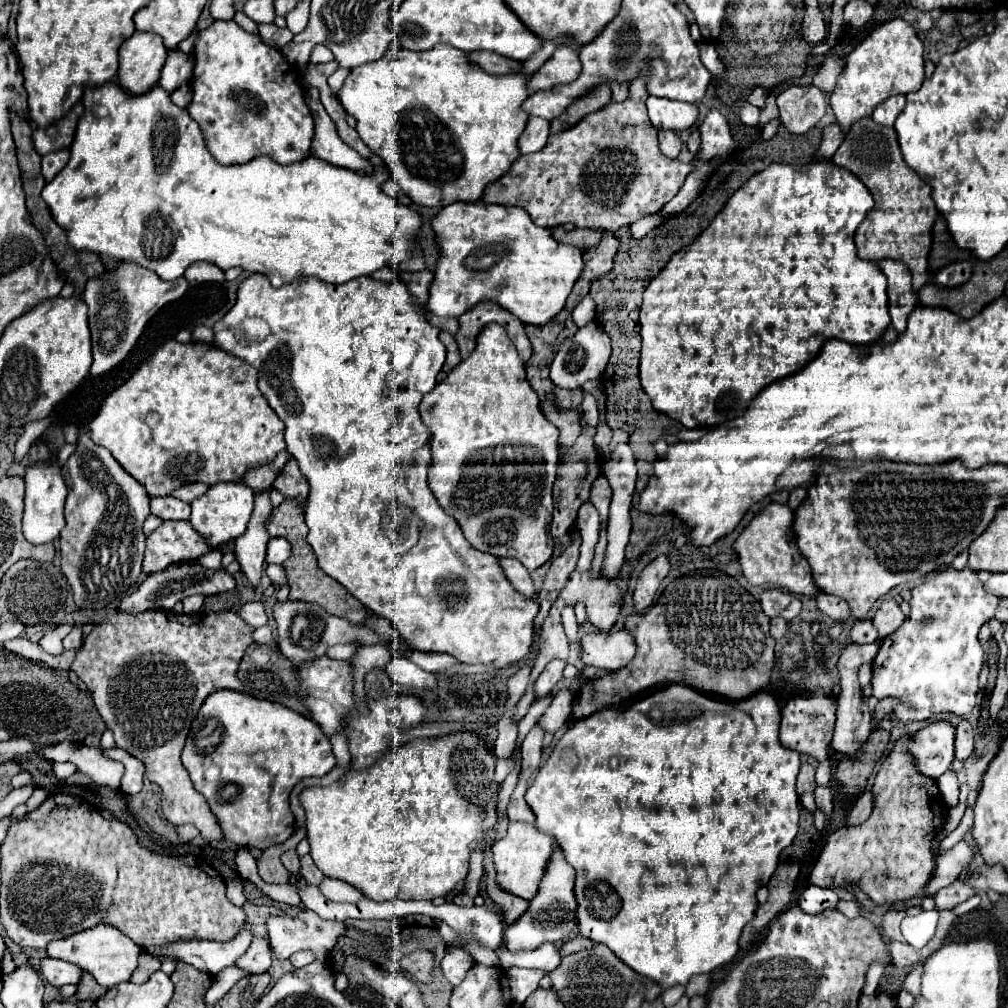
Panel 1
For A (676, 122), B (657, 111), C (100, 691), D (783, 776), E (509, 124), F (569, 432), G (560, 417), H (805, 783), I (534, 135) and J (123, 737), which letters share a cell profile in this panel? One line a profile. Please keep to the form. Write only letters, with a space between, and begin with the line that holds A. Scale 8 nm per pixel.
A B
C J
D
E
F G
H
I

